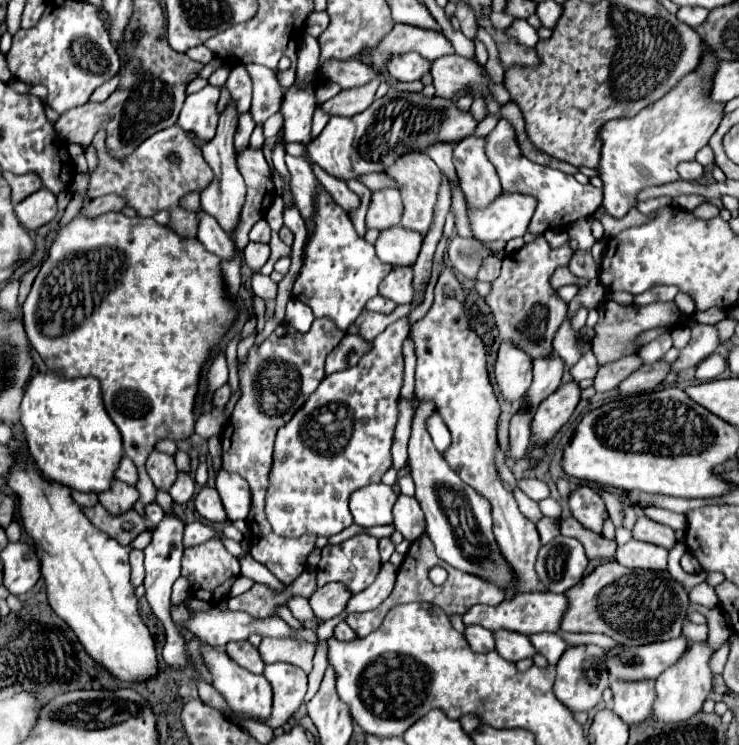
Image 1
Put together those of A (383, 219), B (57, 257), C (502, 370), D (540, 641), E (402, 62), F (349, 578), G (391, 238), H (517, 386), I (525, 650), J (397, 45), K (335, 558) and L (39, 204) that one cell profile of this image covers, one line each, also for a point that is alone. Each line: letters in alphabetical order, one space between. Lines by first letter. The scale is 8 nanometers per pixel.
A
B
C H
D
E
F K
G
I
J
L

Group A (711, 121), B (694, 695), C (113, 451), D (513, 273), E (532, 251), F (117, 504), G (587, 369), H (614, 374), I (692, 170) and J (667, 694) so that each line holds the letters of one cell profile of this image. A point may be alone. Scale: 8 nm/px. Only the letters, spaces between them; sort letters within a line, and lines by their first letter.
A
B J
C
D E
F
G
H
I

